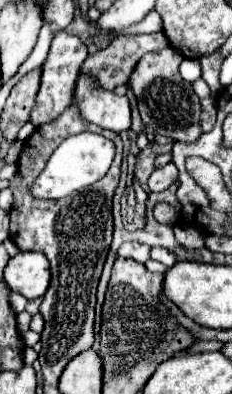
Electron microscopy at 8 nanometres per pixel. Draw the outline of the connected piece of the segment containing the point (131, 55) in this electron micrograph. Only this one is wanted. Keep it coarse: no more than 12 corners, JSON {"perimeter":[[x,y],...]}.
{"perimeter":[[164,33],[120,35],[88,55],[82,71],[104,89],[126,85],[148,51]]}

